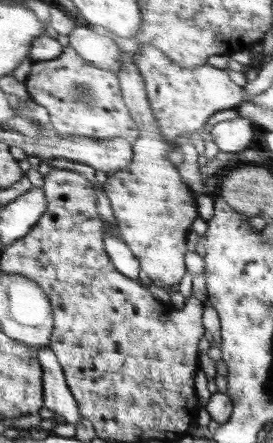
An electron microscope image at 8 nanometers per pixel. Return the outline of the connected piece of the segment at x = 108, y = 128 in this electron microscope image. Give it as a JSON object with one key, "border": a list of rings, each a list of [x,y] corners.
{"border":[[[69,45],[57,59],[33,62],[24,84],[30,98],[48,110],[49,127],[59,137],[121,137],[133,144],[140,134],[124,103],[117,75],[88,64]]]}

